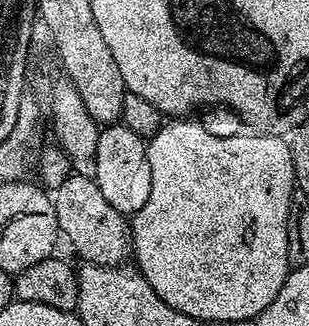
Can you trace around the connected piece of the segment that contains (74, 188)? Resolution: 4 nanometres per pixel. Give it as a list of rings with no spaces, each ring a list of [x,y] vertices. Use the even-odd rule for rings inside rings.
[[[72,174],[69,178],[65,178],[62,186],[57,186],[53,199],[57,210],[57,226],[62,239],[66,243],[67,240],[71,243],[71,248],[80,256],[80,261],[101,266],[123,266],[132,259],[131,221],[122,212],[113,210],[113,206],[109,206],[109,202],[102,196],[101,190],[96,186],[92,177]]]

